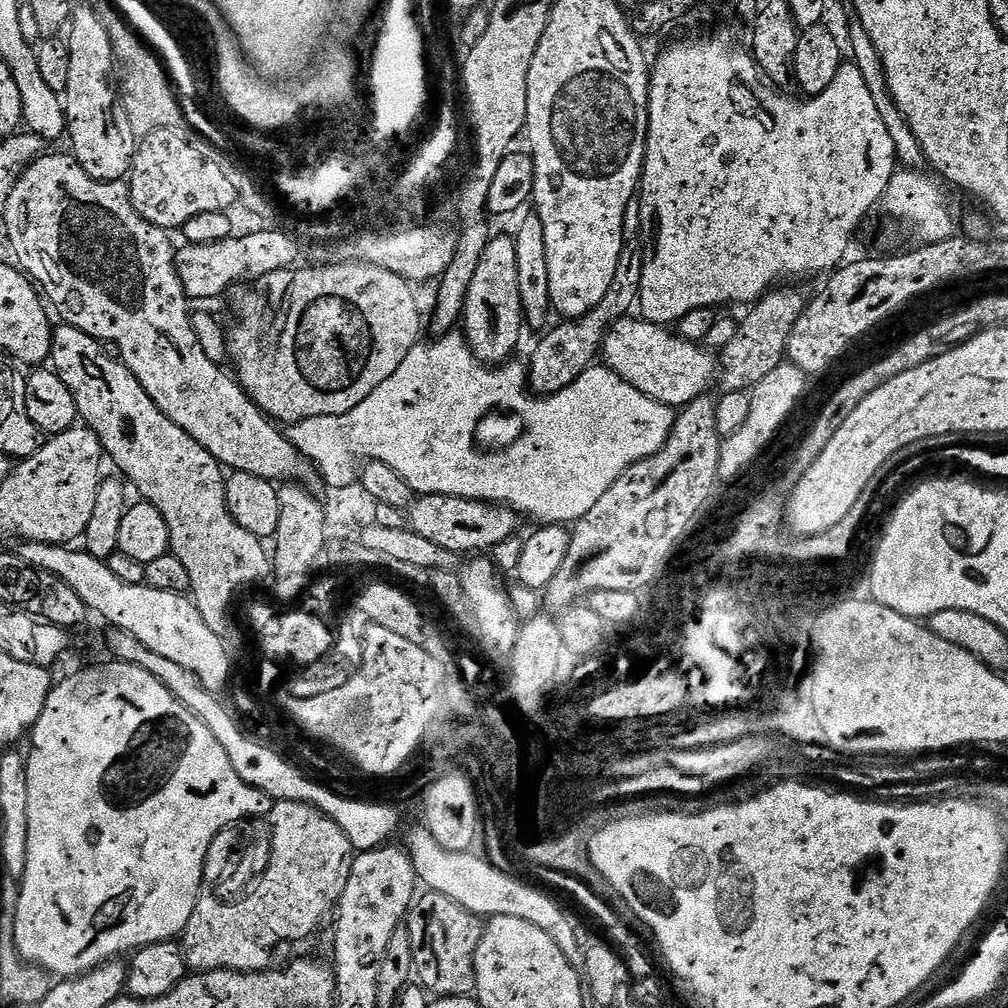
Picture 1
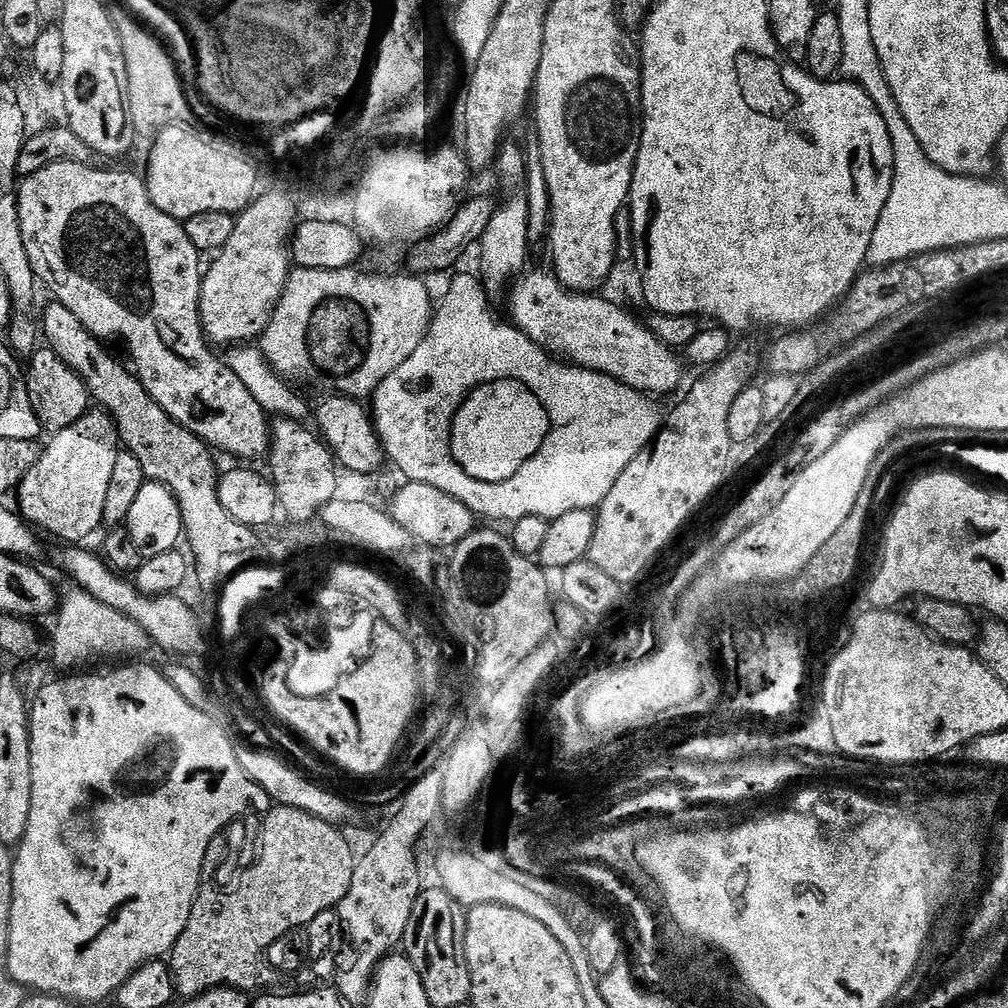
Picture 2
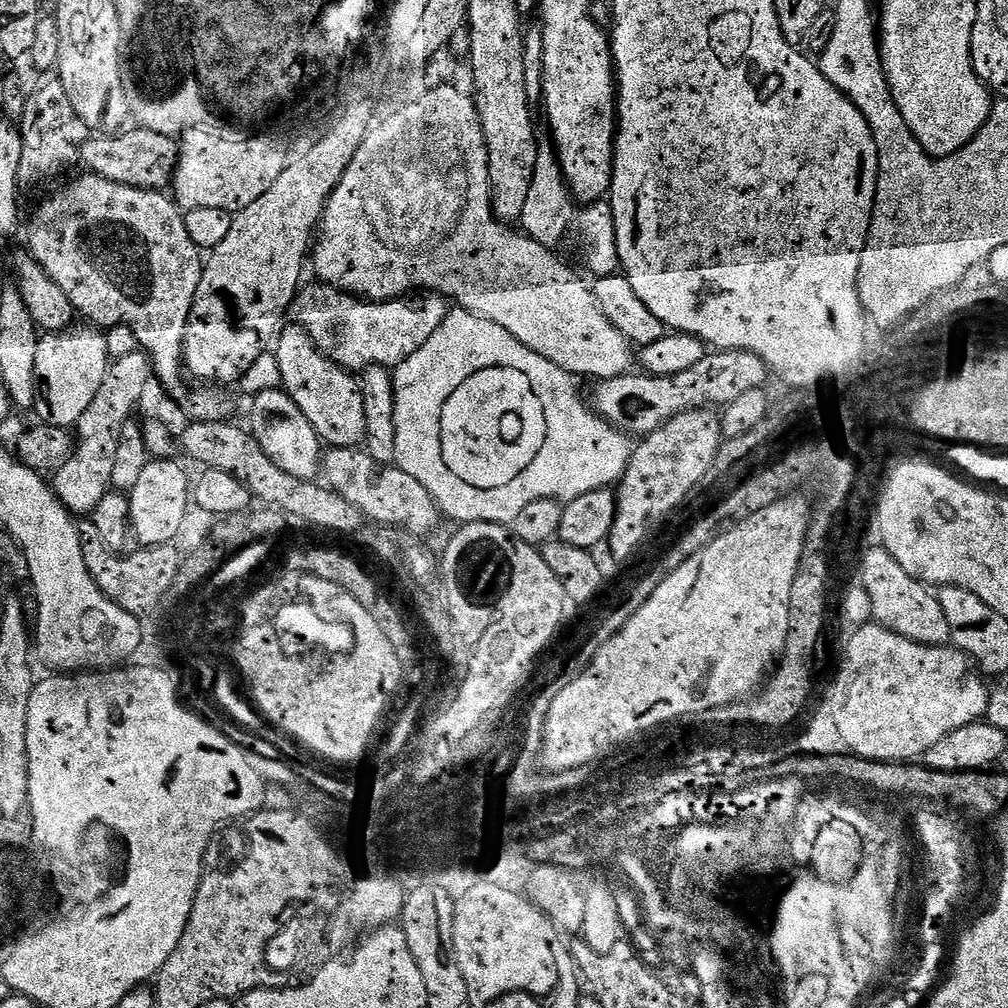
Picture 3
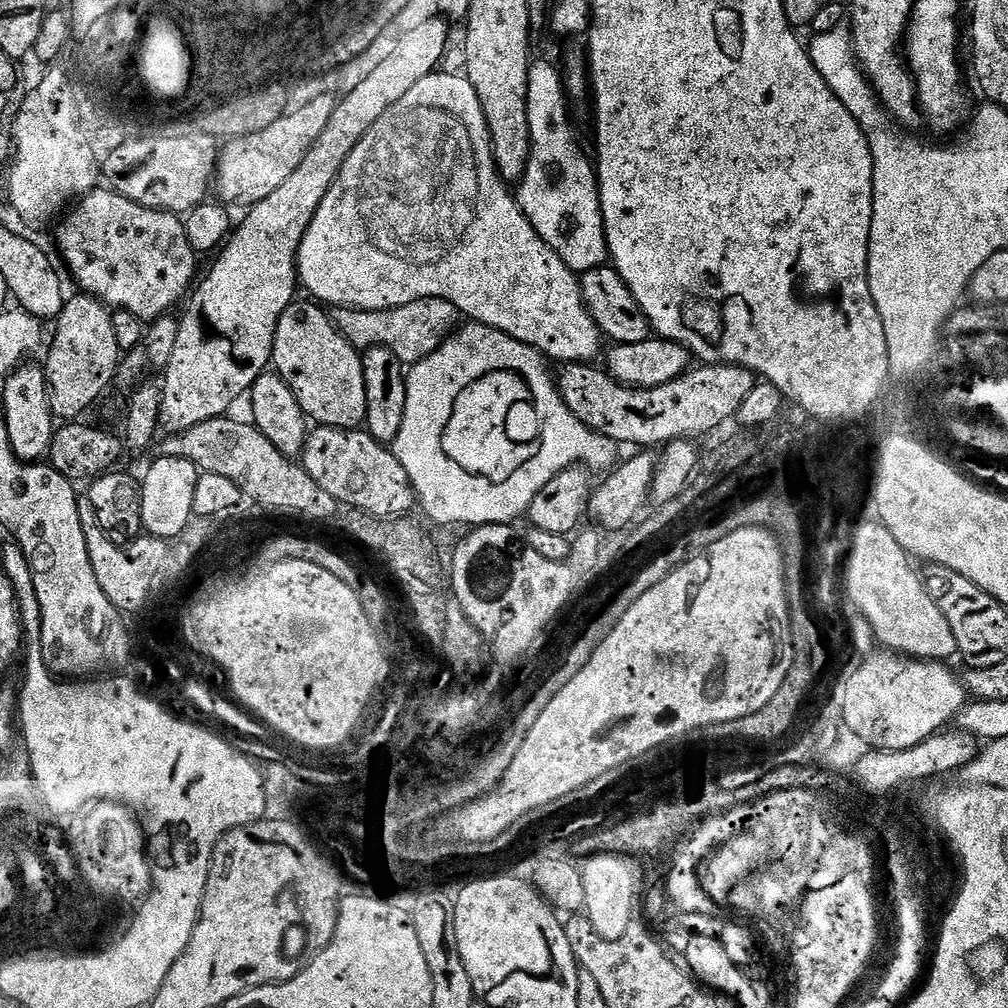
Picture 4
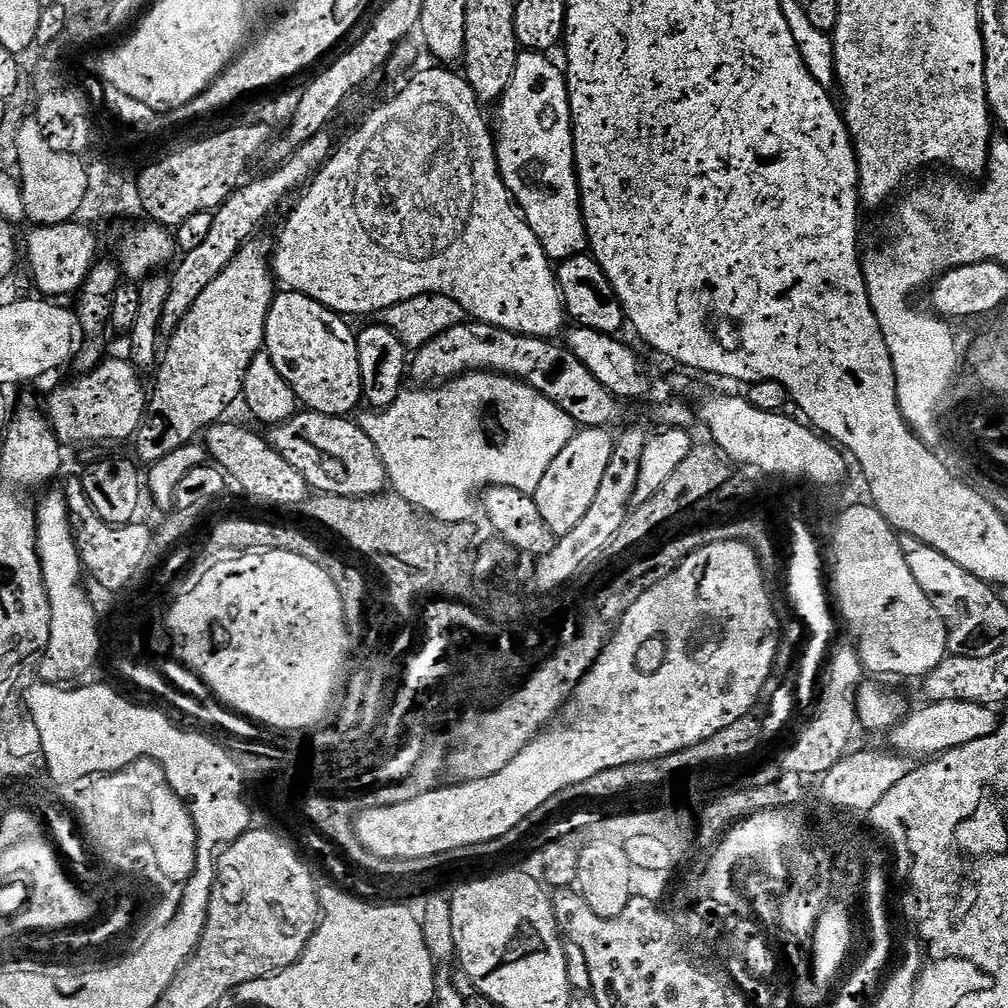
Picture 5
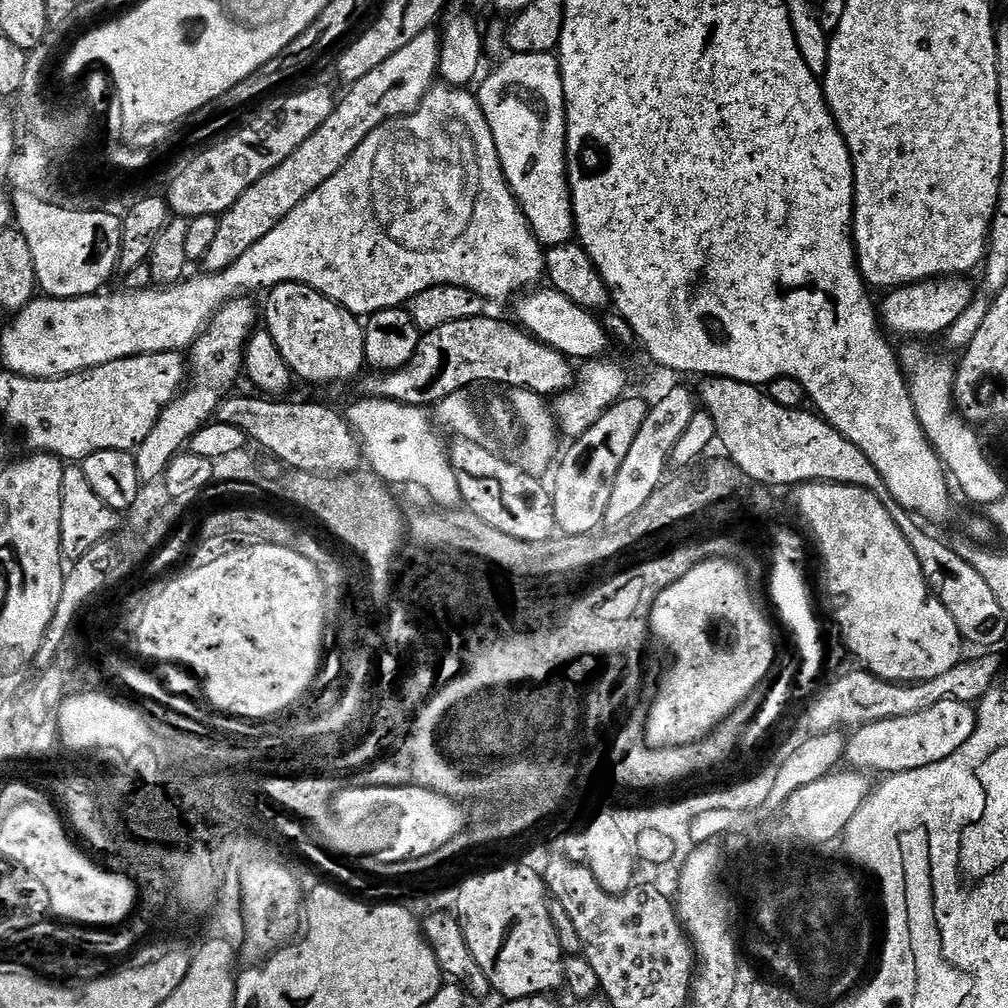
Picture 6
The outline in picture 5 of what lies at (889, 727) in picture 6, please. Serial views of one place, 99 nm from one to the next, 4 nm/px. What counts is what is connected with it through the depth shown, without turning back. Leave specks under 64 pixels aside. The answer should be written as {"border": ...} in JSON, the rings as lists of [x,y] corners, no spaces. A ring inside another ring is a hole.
{"border":[[[943,700],[937,704],[931,702],[923,705],[917,712],[911,712],[893,726],[887,733],[887,747],[893,752],[909,758],[924,756],[935,758],[941,752],[949,752],[958,746],[966,746],[966,742],[978,742],[978,738],[986,738],[1000,728],[1001,717],[996,716],[997,709],[987,704],[975,704],[965,700]]]}

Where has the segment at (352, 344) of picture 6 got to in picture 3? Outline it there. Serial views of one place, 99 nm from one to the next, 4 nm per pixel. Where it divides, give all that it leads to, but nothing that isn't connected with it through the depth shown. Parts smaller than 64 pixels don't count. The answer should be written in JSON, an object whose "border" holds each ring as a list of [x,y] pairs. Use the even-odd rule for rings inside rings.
{"border":[[[288,326],[281,331],[275,352],[276,368],[280,371],[279,383],[288,396],[294,398],[298,410],[310,418],[310,426],[314,426],[321,441],[333,448],[363,445],[368,430],[364,399],[357,377],[325,356],[299,326]]]}

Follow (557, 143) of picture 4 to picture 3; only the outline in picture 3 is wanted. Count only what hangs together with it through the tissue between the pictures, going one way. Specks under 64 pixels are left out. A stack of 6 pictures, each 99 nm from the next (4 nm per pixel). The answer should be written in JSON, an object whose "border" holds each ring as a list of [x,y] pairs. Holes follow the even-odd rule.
{"border":[[[541,147],[536,159],[530,195],[526,198],[526,210],[521,220],[523,231],[542,246],[553,250],[559,249],[563,240],[572,239],[582,247],[584,260],[593,277],[617,275],[620,259],[616,245],[616,218],[612,214],[611,203],[597,202],[581,206],[564,181],[564,171],[560,168],[555,151],[547,147]]]}

